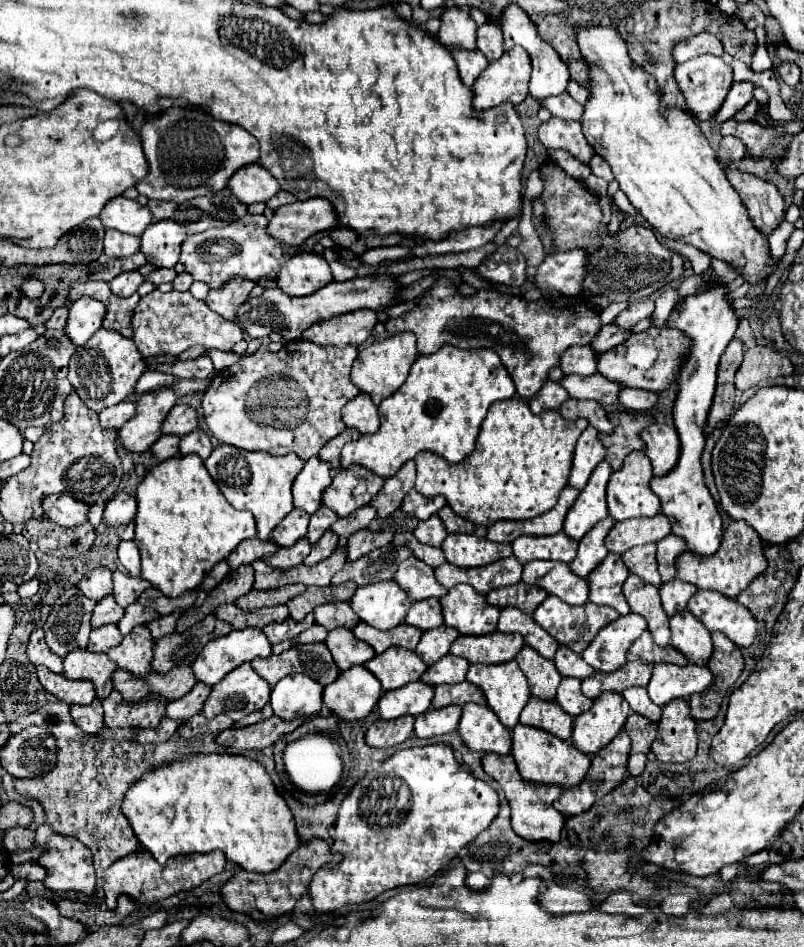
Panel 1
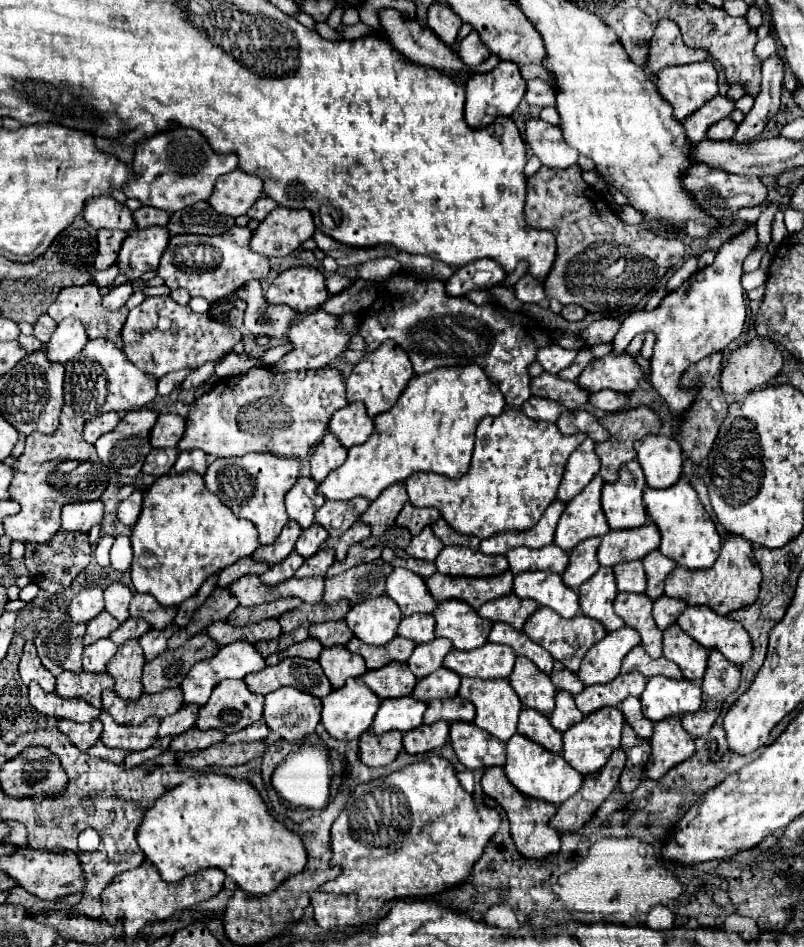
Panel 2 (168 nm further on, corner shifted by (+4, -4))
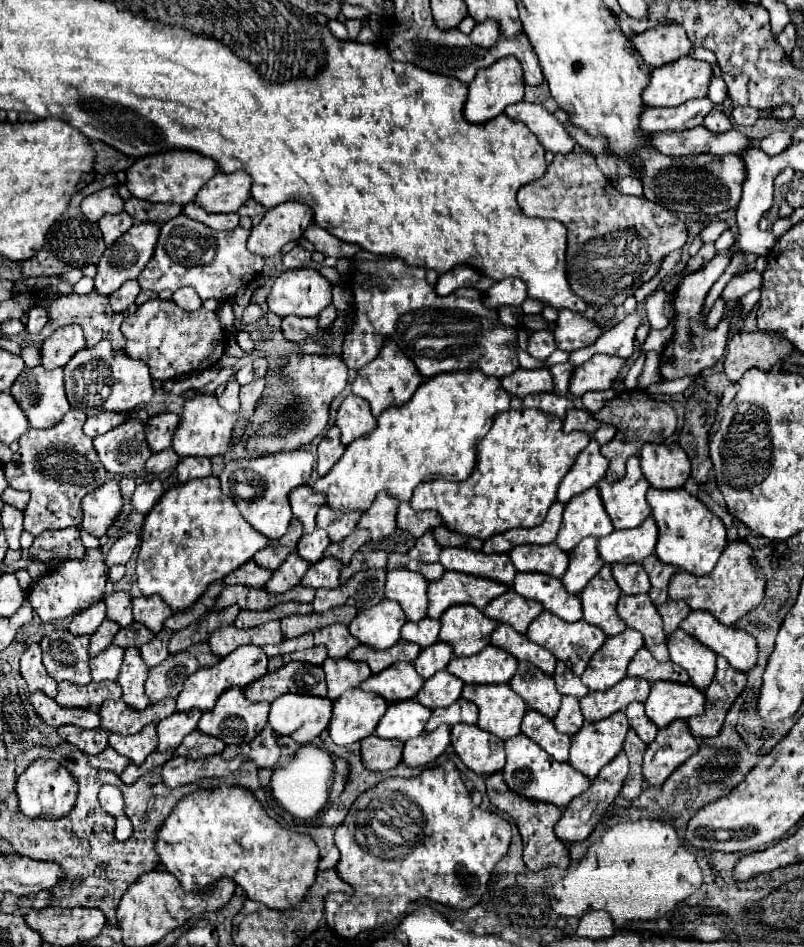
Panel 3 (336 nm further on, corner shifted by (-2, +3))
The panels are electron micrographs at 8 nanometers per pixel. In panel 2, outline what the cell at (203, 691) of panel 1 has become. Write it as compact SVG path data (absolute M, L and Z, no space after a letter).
M188 704L188 706L182 706L180 712L172 714L172 716L166 716L162 722L160 722L160 730L158 730L158 740L160 738L174 738L174 736L180 736L182 732L190 730L196 722L196 716L198 716L198 708L196 704Z

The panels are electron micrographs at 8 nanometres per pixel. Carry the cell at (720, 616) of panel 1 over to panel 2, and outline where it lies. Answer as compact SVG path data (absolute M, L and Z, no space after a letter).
M688 606L680 618L678 618L678 626L692 636L700 646L704 646L706 650L718 650L722 652L732 664L742 666L744 662L750 660L752 656L752 642L750 636L744 632L742 624L736 624L732 618L728 616L718 616L716 612L712 612L710 608L702 608L702 606Z

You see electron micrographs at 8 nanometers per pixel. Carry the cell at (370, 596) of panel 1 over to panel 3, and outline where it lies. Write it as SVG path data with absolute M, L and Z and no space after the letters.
M380 601L378 605L360 611L348 625L350 633L366 645L376 649L388 649L400 639L400 629L406 623L406 615L394 601Z

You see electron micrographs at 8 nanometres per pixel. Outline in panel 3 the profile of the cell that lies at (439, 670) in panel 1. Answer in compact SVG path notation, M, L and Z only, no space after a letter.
M442 671L442 673L430 677L430 681L424 681L416 699L428 709L448 707L460 697L462 687L464 685L462 685L462 681L458 681L458 677L450 677L450 673Z

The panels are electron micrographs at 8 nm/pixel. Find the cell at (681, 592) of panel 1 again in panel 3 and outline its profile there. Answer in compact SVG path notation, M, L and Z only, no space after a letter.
M668 599L666 603L658 605L658 613L664 619L664 631L670 635L670 633L676 631L676 627L680 625L680 621L690 613L690 607L686 605L686 601Z

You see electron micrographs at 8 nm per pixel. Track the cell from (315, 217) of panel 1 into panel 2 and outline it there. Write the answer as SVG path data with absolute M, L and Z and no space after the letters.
M274 208L254 230L250 248L268 258L288 256L300 248L302 242L312 238L316 230L312 214L308 210Z

